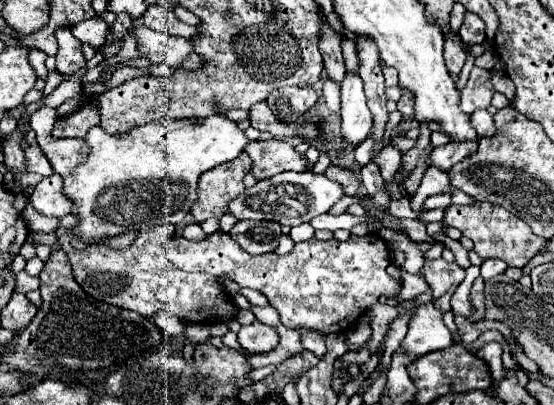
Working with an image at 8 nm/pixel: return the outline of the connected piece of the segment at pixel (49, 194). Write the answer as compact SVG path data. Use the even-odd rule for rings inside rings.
M51 174L47 178L43 178L33 194L31 194L31 206L39 212L39 214L45 214L45 216L55 216L55 218L61 218L65 214L71 214L73 210L73 204L71 200L61 192L61 186L63 186L63 178L59 174Z

